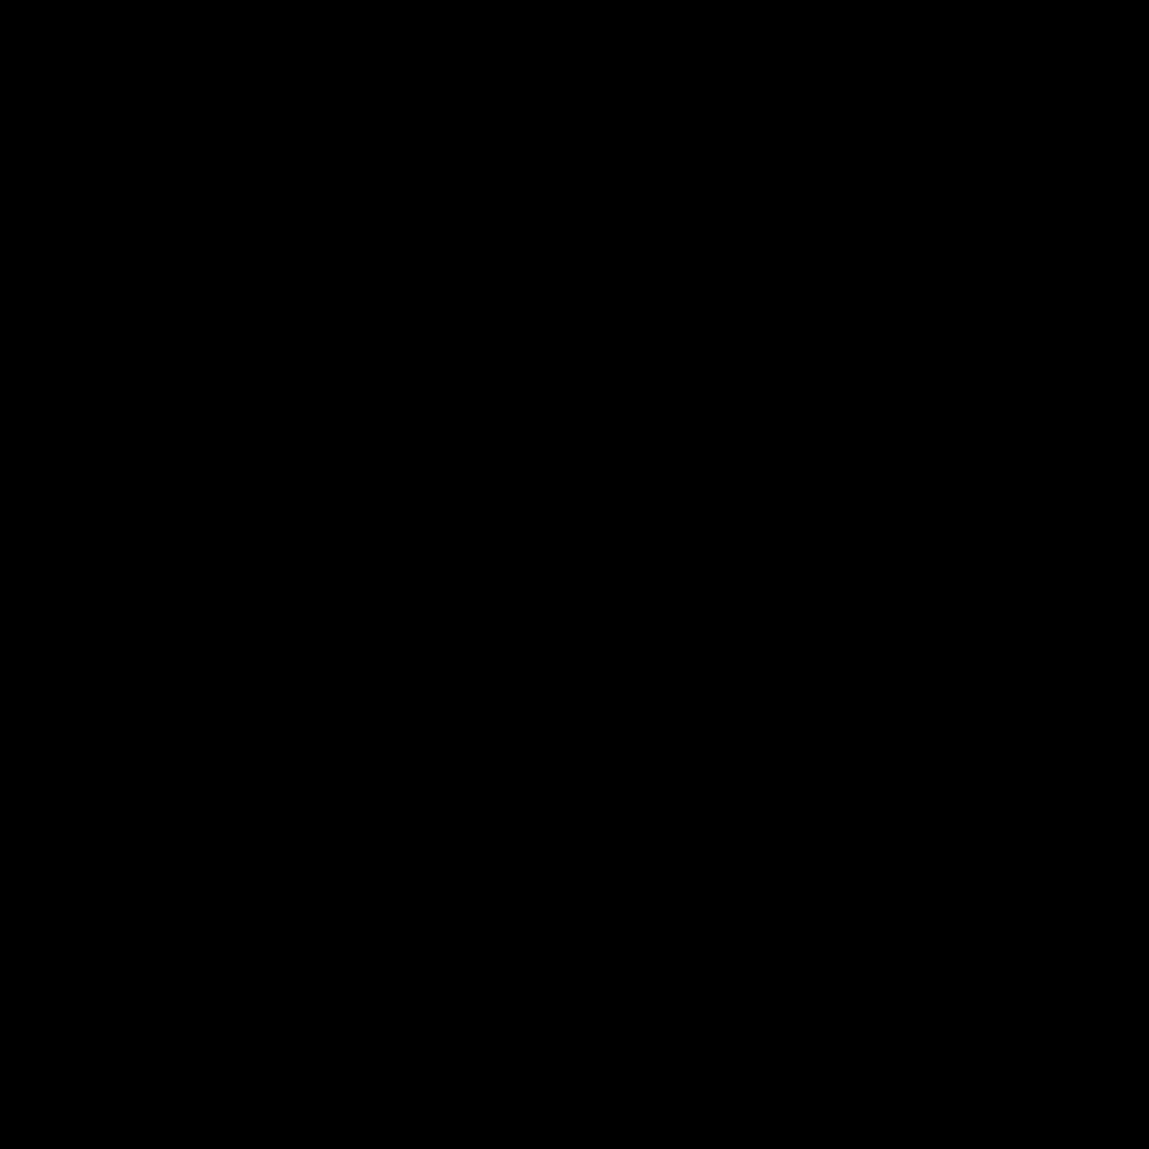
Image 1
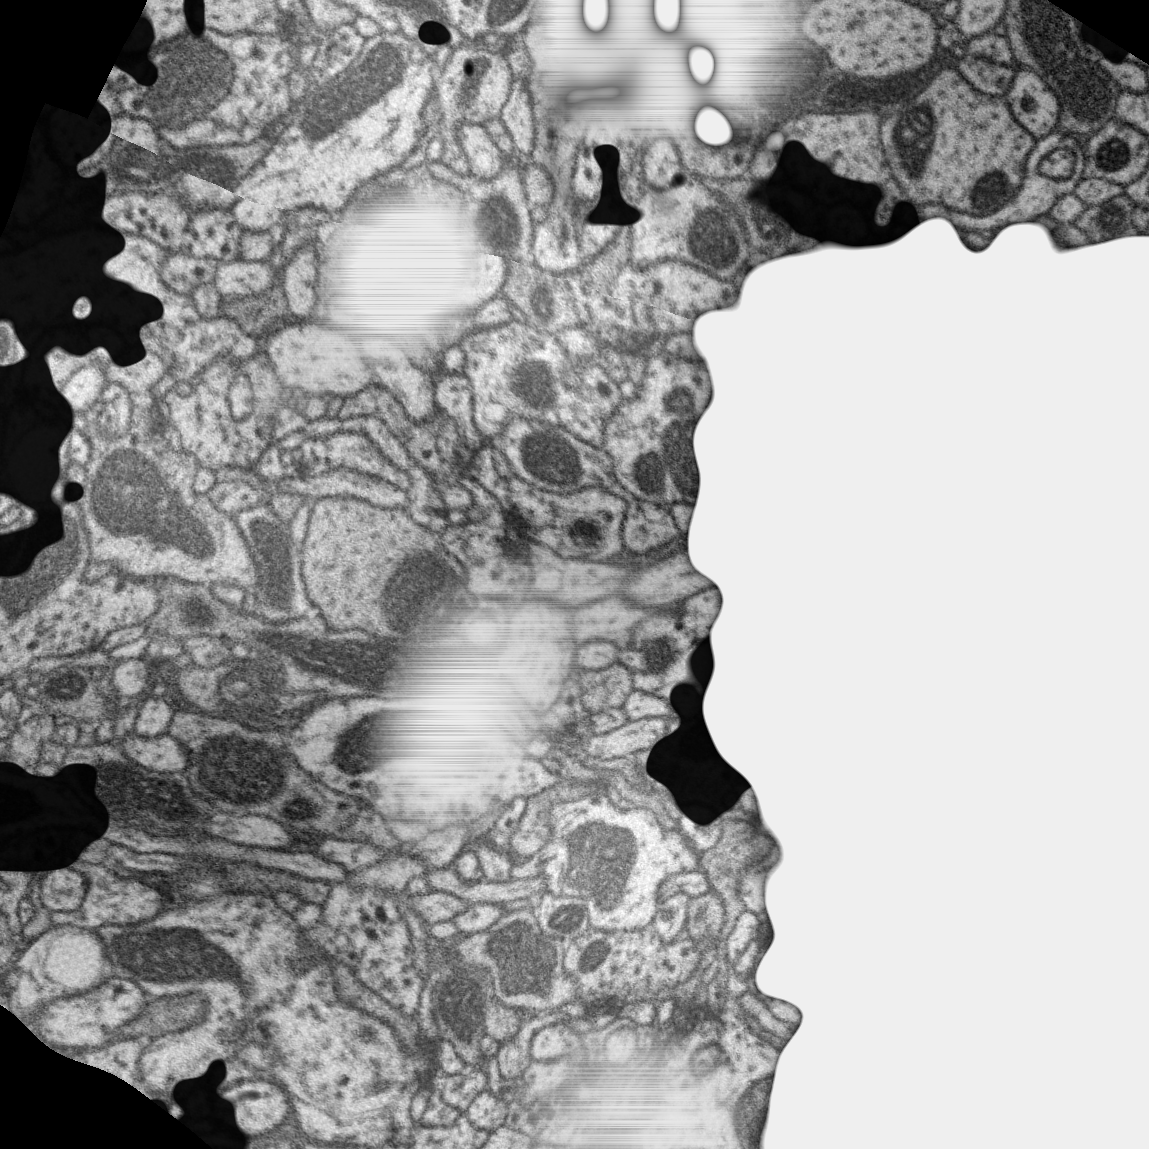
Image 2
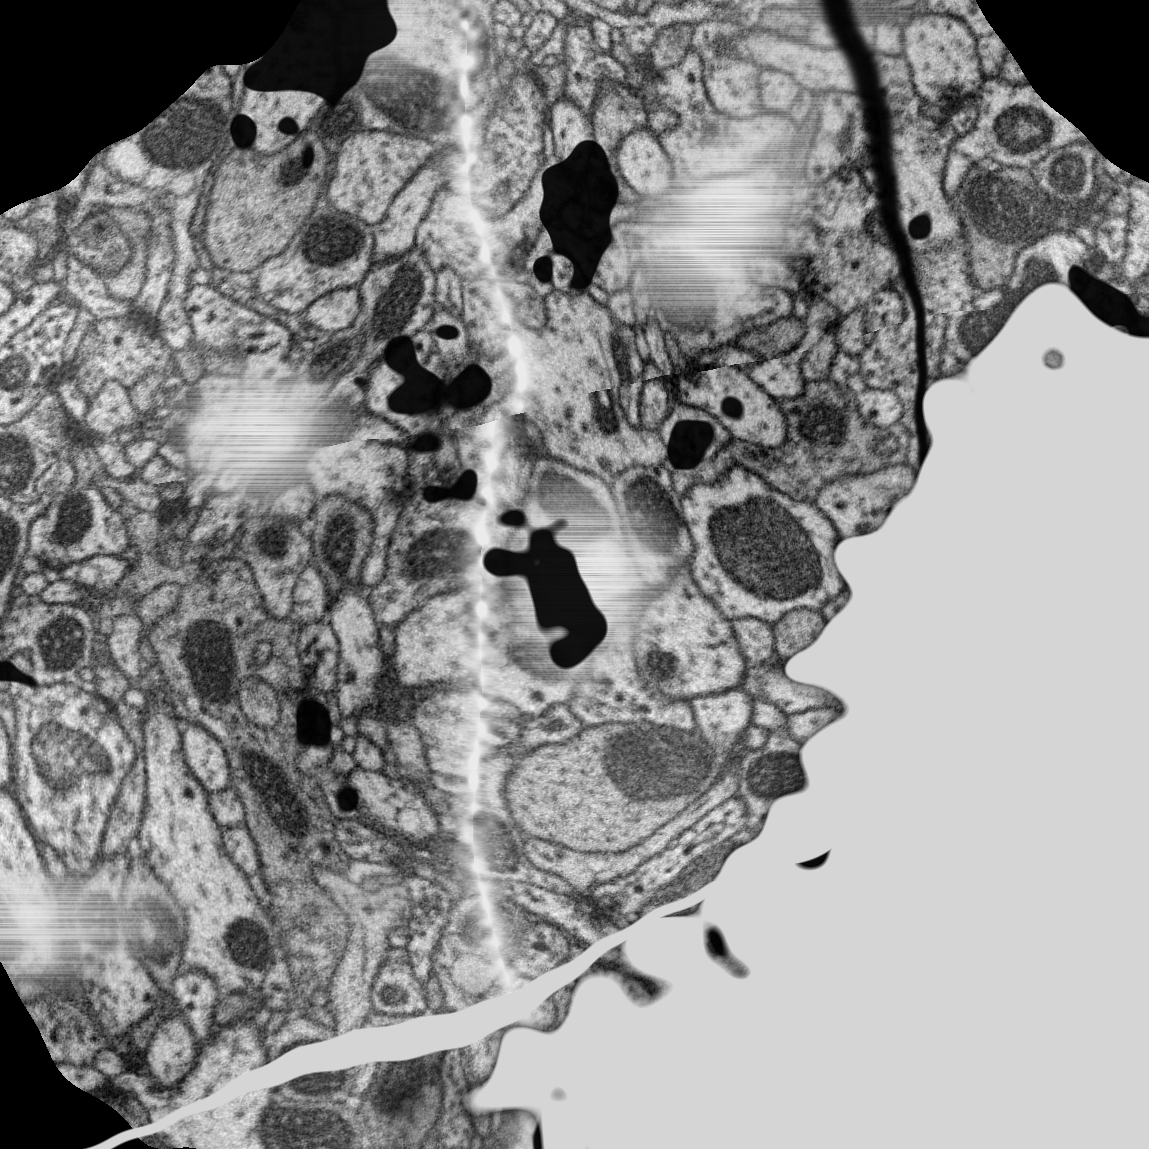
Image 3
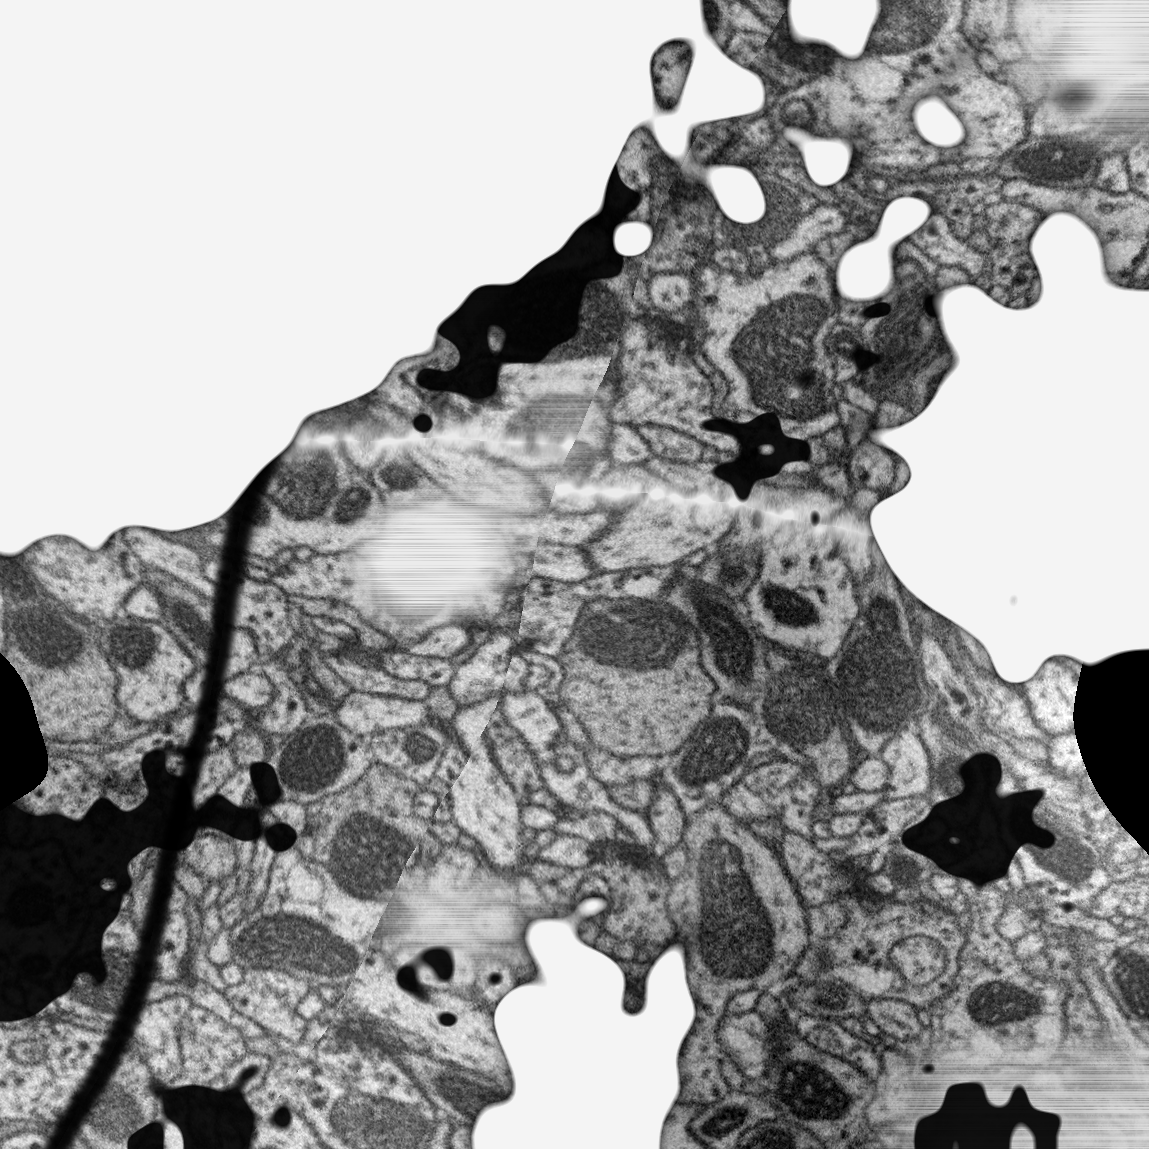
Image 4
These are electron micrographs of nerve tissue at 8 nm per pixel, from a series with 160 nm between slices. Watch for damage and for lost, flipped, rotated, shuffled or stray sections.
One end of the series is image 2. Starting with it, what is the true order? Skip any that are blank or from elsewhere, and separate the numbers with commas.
2, 4, 3

